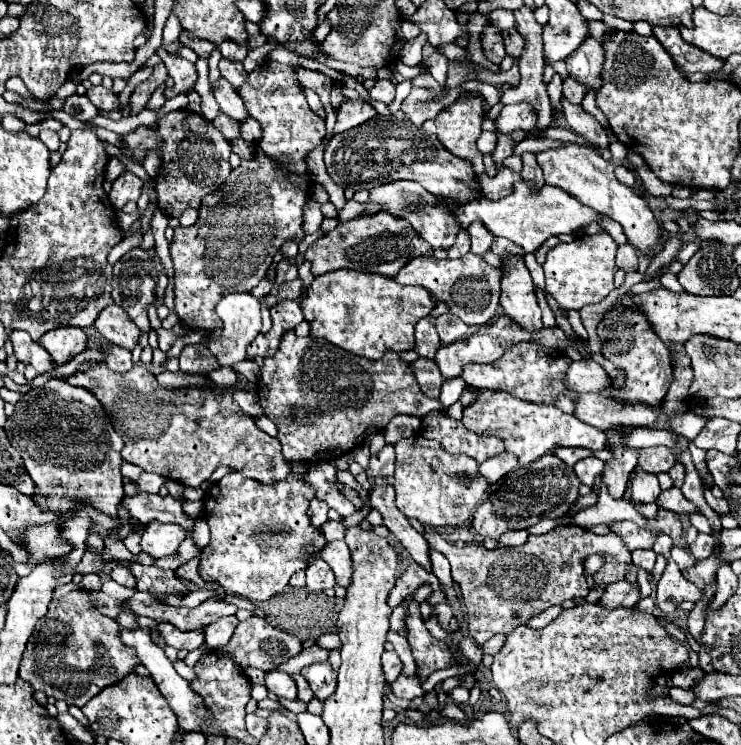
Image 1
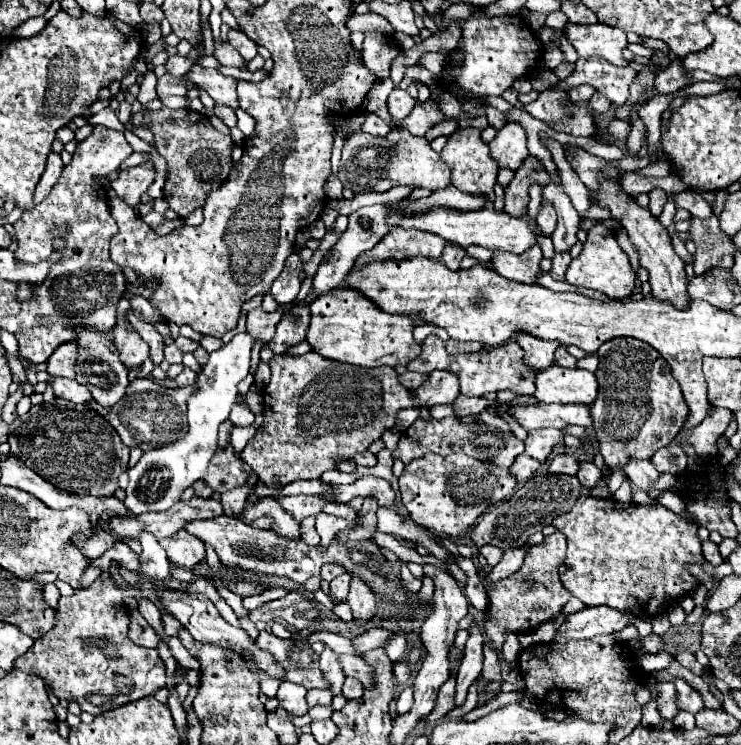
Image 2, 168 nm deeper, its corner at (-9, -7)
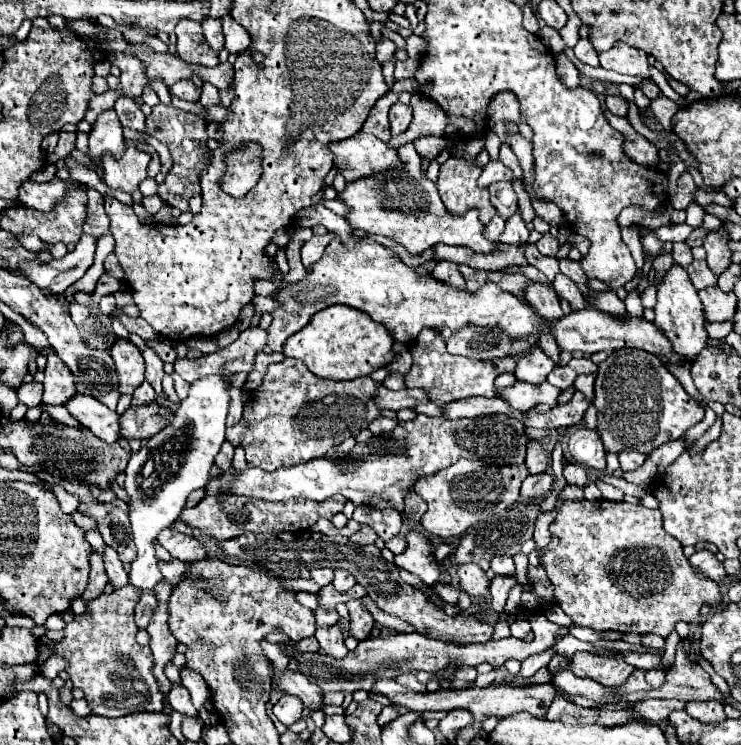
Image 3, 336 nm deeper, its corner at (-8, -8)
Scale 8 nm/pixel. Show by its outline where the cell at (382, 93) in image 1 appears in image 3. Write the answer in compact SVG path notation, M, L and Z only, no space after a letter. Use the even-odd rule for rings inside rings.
M396 101L390 109L390 131L392 131L392 135L404 133L408 129L410 121L412 121L412 107Z

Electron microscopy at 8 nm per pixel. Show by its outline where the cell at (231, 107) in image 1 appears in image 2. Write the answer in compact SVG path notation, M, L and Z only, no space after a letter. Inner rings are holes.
M193 66L189 72L187 72L187 78L197 86L197 88L203 88L207 90L207 94L215 100L215 102L221 102L221 104L227 104L231 108L239 108L237 104L237 94L235 94L235 86L237 86L237 80L235 78L229 78L229 76L223 76L219 70L207 70L203 66Z

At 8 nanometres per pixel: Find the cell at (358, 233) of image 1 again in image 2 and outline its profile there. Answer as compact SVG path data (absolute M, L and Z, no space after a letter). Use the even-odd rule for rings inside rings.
M393 228L383 236L383 240L373 250L367 250L365 254L361 254L355 266L365 266L369 262L383 262L389 258L403 260L413 256L425 256L425 258L437 260L447 244L449 242L445 242L441 236L435 236L429 232Z

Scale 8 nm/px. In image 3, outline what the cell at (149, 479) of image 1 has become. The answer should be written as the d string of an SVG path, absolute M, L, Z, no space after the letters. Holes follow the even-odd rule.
M208 375L204 379L198 379L190 385L190 393L188 397L180 403L180 407L176 409L176 417L172 419L170 427L164 427L164 431L160 431L158 435L154 435L152 439L146 441L146 445L138 451L132 453L128 467L126 467L126 481L124 481L124 489L130 497L128 501L128 513L130 513L130 525L132 525L132 535L134 535L134 543L138 547L138 555L132 563L130 569L130 585L138 587L138 589L154 589L164 577L158 569L158 557L154 551L154 541L158 537L158 533L166 527L170 527L182 513L186 499L192 491L204 487L208 483L210 477L210 469L214 465L214 457L220 451L220 445L224 441L224 421L228 415L228 407L230 407L230 395L228 389L232 385L232 375Z

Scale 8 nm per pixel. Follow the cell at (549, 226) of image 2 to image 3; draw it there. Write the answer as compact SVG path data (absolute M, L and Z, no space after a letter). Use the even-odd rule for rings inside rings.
M542 233L542 237L540 237L540 241L536 243L536 247L538 247L538 251L540 253L544 253L544 255L556 255L558 253L558 239L552 235L552 233Z

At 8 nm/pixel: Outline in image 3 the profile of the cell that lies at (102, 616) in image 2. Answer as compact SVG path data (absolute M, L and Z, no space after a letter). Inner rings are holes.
M128 587L114 589L112 593L100 593L96 599L86 603L88 611L82 615L74 615L74 619L66 625L64 639L56 643L40 643L36 663L42 665L48 657L60 655L66 661L66 673L70 675L74 687L84 691L84 699L88 701L94 715L102 717L122 717L136 711L162 711L164 709L164 693L160 691L158 679L152 675L152 651L150 647L142 647L136 643L136 623L134 623L134 607L140 599L140 591ZM132 681L132 685L142 685L148 693L146 697L136 697L122 693L120 683Z

